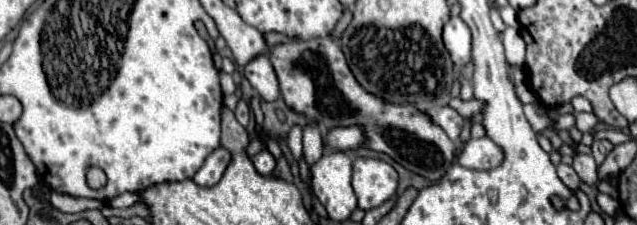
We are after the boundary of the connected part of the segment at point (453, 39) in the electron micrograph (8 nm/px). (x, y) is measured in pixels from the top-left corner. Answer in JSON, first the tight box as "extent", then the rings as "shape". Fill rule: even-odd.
{"extent":[443,17,471,67],"shape":[[[451,17],[443,27],[443,41],[457,67],[471,61],[471,31],[461,17]]]}

